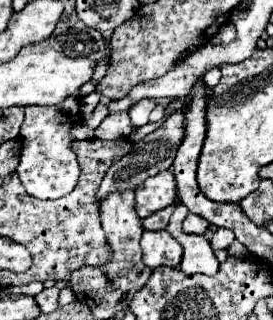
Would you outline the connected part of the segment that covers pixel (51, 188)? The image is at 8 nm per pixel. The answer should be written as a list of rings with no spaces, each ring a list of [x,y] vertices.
[[[76,91],[64,103],[54,107],[28,107],[26,119],[20,129],[20,163],[16,173],[26,187],[26,191],[36,199],[58,199],[68,195],[80,177],[80,167],[76,155],[72,151],[72,143],[76,141],[70,131],[80,125],[80,93]]]

